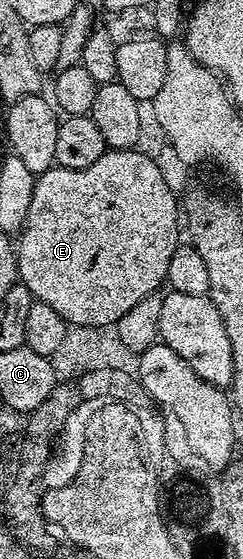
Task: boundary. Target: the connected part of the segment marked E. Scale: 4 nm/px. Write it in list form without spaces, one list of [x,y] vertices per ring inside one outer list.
[[[141,148],[132,149],[107,149],[104,155],[100,155],[100,159],[96,159],[96,163],[92,163],[92,167],[84,167],[83,169],[59,169],[57,167],[37,174],[34,179],[34,190],[32,191],[32,203],[28,203],[28,215],[24,219],[20,232],[16,237],[16,256],[18,258],[18,281],[28,287],[28,291],[34,296],[35,301],[43,301],[48,303],[48,307],[52,307],[52,311],[60,311],[60,315],[70,325],[87,325],[88,327],[107,327],[117,326],[120,315],[126,314],[135,303],[140,303],[140,299],[144,299],[150,293],[157,293],[166,285],[166,276],[168,275],[168,262],[172,259],[172,251],[176,251],[176,247],[180,244],[180,201],[176,196],[174,198],[174,189],[166,182],[166,177],[162,174],[162,169],[149,157],[146,153],[141,153]]]

